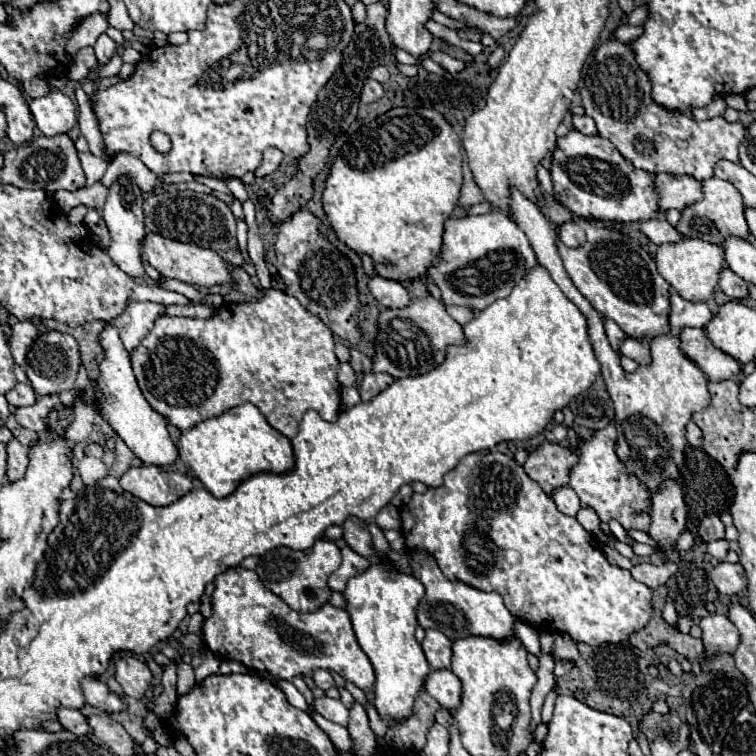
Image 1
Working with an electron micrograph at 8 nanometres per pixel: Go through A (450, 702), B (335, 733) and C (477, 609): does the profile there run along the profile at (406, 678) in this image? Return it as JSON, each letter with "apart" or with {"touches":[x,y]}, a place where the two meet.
{"A":{"touches":[425,679]},"B":"apart","C":{"touches":[421,598]}}

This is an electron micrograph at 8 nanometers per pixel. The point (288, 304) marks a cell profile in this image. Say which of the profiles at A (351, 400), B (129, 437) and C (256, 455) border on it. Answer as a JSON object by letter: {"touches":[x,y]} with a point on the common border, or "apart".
{"A":{"touches":[340,395]},"B":{"touches":[142,393]},"C":{"touches":[240,405]}}

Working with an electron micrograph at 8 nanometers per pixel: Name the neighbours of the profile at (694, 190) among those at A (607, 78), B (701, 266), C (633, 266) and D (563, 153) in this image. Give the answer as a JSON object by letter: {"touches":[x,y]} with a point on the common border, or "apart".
{"A":{"touches":[679,175]},"B":"apart","C":"apart","D":{"touches":[657,193]}}

